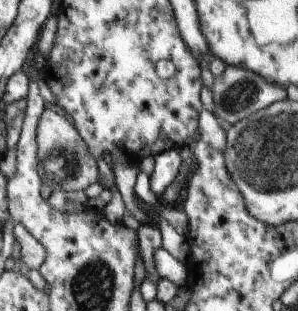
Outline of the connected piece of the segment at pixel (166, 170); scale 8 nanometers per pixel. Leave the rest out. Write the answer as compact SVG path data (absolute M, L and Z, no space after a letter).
M174 147L154 156L155 167L150 176L150 189L156 197L163 195L166 187L172 185L180 171L179 148Z

